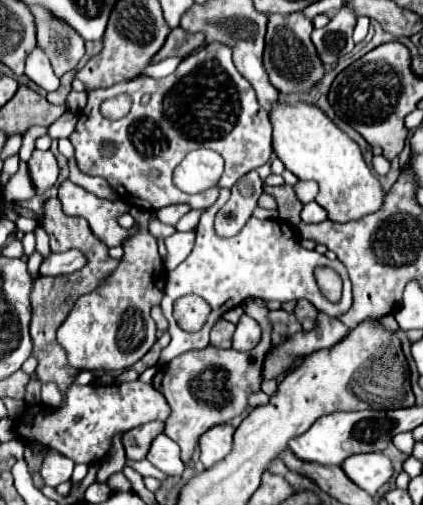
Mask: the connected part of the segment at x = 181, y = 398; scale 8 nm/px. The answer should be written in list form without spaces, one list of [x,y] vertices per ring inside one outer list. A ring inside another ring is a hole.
[[[248,299],[243,304],[244,312],[254,318],[257,322],[262,322],[262,340],[260,344],[250,350],[250,352],[238,352],[238,350],[222,350],[216,346],[208,346],[202,350],[192,350],[184,352],[178,358],[170,360],[156,372],[156,384],[158,390],[166,396],[172,414],[166,420],[164,434],[172,438],[180,450],[182,450],[182,460],[188,462],[198,438],[212,426],[230,422],[234,416],[242,414],[248,396],[256,390],[260,390],[262,376],[260,376],[260,364],[264,364],[264,356],[268,354],[270,344],[270,324],[268,324],[268,310],[264,308],[264,302],[260,299]]]

